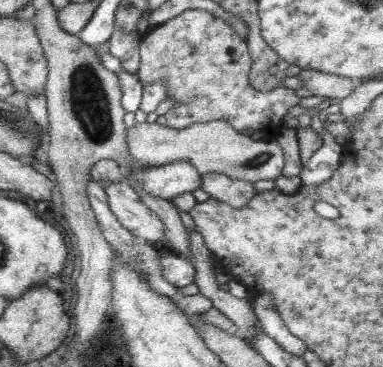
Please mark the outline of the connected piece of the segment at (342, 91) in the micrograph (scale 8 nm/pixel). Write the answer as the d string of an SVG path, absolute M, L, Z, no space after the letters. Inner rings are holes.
M304 69L296 76L304 82L304 87L316 97L321 95L322 97L341 100L348 97L356 86L353 79L318 70Z

